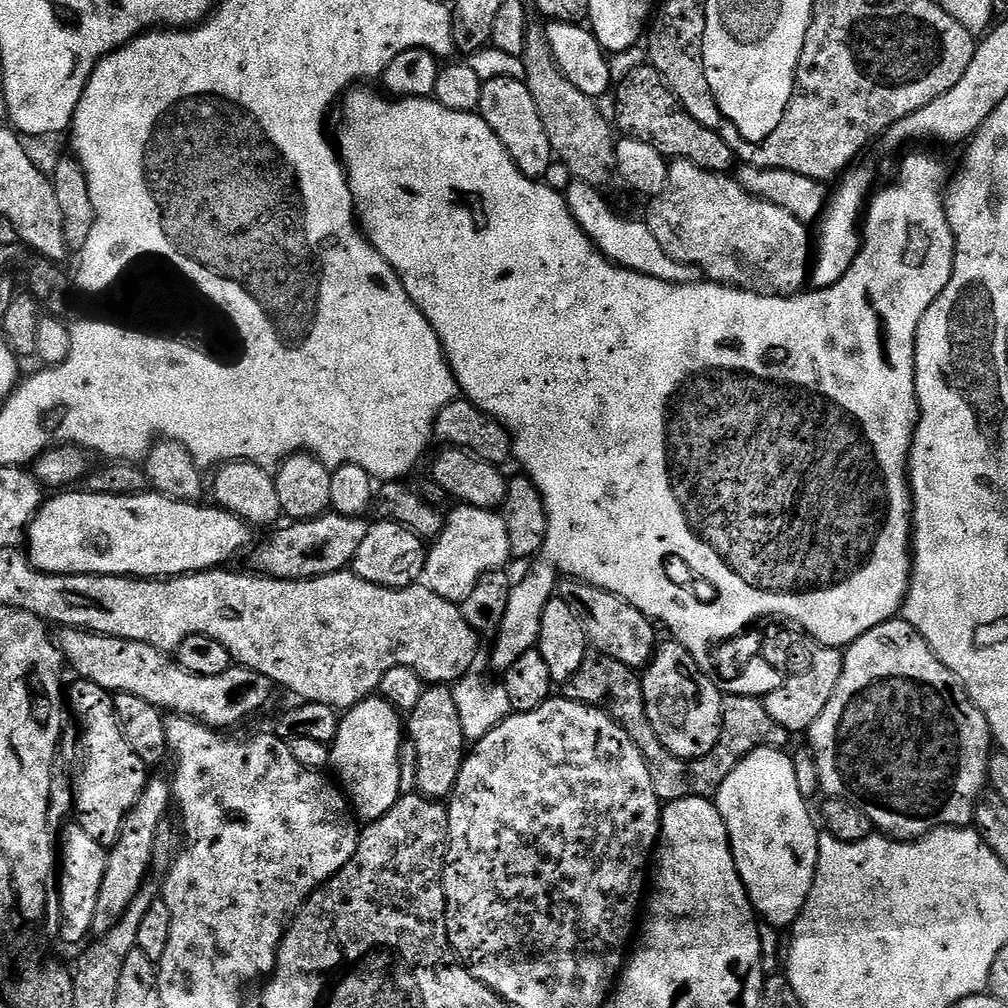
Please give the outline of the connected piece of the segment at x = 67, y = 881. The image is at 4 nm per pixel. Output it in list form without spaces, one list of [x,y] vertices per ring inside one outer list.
[[[72,822],[67,828],[68,833],[65,834],[64,840],[62,836],[64,873],[60,876],[60,891],[58,891],[61,919],[58,936],[68,944],[83,945],[92,932],[94,906],[98,906],[98,890],[102,890],[102,878],[106,878],[108,852],[101,844],[94,842],[94,838],[90,838],[90,834],[86,834],[86,830],[82,830],[80,824]]]

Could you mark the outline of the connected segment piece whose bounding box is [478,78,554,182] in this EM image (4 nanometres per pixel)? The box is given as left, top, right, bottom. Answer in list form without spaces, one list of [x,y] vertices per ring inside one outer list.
[[[494,78],[485,80],[482,86],[482,98],[478,114],[498,134],[498,142],[506,146],[512,161],[530,179],[543,181],[554,163],[550,138],[546,138],[546,126],[542,126],[542,118],[538,118],[538,106],[534,106],[534,98],[530,98],[530,90],[523,80],[514,78]]]

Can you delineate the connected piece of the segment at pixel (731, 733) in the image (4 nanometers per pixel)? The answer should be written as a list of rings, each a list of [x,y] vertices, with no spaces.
[[[590,650],[586,654],[586,658],[582,658],[582,666],[578,666],[578,674],[571,676],[563,685],[564,692],[562,692],[562,696],[565,700],[577,700],[580,704],[589,704],[592,708],[601,708],[613,720],[619,722],[626,730],[626,734],[630,734],[634,746],[638,746],[638,750],[644,755],[644,761],[650,770],[652,785],[662,802],[677,800],[678,798],[714,798],[718,794],[722,782],[726,782],[726,778],[730,778],[730,770],[734,770],[734,766],[738,762],[742,762],[742,758],[746,758],[759,748],[784,750],[789,747],[787,744],[790,740],[790,733],[782,726],[778,726],[778,722],[774,722],[774,718],[770,718],[770,714],[766,714],[763,699],[754,696],[728,696],[724,725],[714,750],[710,750],[710,754],[706,754],[697,760],[678,758],[674,754],[670,754],[666,750],[666,746],[662,746],[662,742],[658,742],[658,734],[654,734],[654,726],[650,726],[650,718],[646,714],[644,691],[640,682],[641,677],[633,669],[627,668],[622,662],[618,662],[618,658],[610,658],[610,654]]]

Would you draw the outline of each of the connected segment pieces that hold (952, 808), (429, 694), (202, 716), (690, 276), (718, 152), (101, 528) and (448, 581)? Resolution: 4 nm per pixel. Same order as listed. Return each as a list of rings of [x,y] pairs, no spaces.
[[[893,618],[874,626],[874,630],[866,630],[862,638],[843,649],[844,665],[842,678],[838,678],[838,686],[834,686],[834,694],[830,694],[830,702],[826,702],[826,710],[818,714],[818,718],[809,726],[806,739],[810,745],[816,765],[821,789],[829,797],[837,800],[854,802],[870,818],[873,829],[879,830],[883,835],[892,837],[893,840],[911,842],[935,828],[966,828],[975,821],[976,806],[980,803],[986,792],[988,784],[988,763],[994,751],[992,731],[982,714],[982,710],[968,697],[968,692],[962,682],[949,668],[930,650],[926,638],[916,632],[902,618]]]
[[[425,687],[418,706],[407,717],[406,736],[418,762],[416,792],[437,802],[451,797],[466,755],[462,718],[458,718],[458,702],[454,702],[451,687]]]
[[[60,628],[58,643],[60,651],[64,653],[65,665],[71,671],[73,668],[79,679],[94,682],[113,694],[129,692],[134,694],[134,698],[146,698],[146,702],[150,702],[165,714],[186,716],[205,724],[208,728],[232,730],[228,728],[238,727],[243,720],[258,715],[263,708],[268,708],[272,704],[272,691],[274,691],[272,680],[249,668],[233,666],[222,674],[190,674],[190,670],[186,670],[169,653],[154,646],[126,638],[99,636],[97,632],[86,632],[82,628]]]
[[[572,180],[566,199],[570,214],[582,226],[582,230],[596,244],[597,250],[606,259],[619,266],[629,268],[638,274],[646,274],[650,278],[658,278],[667,284],[698,284],[705,279],[705,274],[698,266],[690,266],[686,262],[678,262],[658,246],[658,238],[648,228],[643,219],[626,220],[616,216],[616,212],[603,200],[601,193],[581,180]]]
[[[641,66],[635,68],[635,70],[629,76],[623,77],[623,79],[619,81],[618,87],[615,89],[614,92],[614,97],[615,96],[616,96],[616,120],[614,116],[614,124],[615,127],[619,129],[619,131],[623,133],[624,136],[633,136],[634,138],[638,138],[642,142],[647,142],[648,145],[654,146],[654,150],[658,150],[660,153],[662,153],[663,156],[667,156],[672,160],[689,160],[690,162],[694,162],[698,166],[702,166],[703,168],[705,168],[706,170],[710,170],[711,172],[722,172],[728,174],[733,171],[731,169],[732,168],[731,146],[728,145],[727,142],[724,141],[723,138],[720,137],[719,134],[716,133],[714,129],[707,128],[707,126],[704,124],[699,124],[699,122],[696,121],[695,118],[692,117],[691,114],[688,113],[686,109],[684,109],[685,105],[681,103],[681,101],[676,99],[675,91],[669,88],[668,83],[661,78],[656,68],[651,66]]]
[[[64,490],[53,495],[53,500],[45,499],[28,528],[26,551],[38,570],[50,574],[171,578],[227,565],[227,560],[253,543],[249,524],[219,506],[203,508],[203,503],[172,500],[151,490],[141,496],[76,491],[80,490]]]
[[[467,506],[456,508],[454,512],[447,513],[444,529],[440,531],[437,540],[431,541],[422,577],[424,587],[434,590],[434,594],[453,602],[464,600],[466,594],[470,594],[470,590],[474,590],[478,578],[482,578],[487,572],[503,569],[504,563],[512,556],[510,538],[506,534],[506,522],[499,511],[491,508],[470,508]]]

